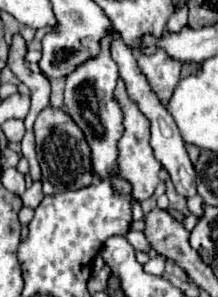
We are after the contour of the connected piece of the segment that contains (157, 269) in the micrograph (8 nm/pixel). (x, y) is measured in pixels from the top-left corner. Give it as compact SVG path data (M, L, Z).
M158 255L150 259L149 263L145 263L143 267L145 267L145 273L149 273L149 275L161 275L165 270L165 259Z

